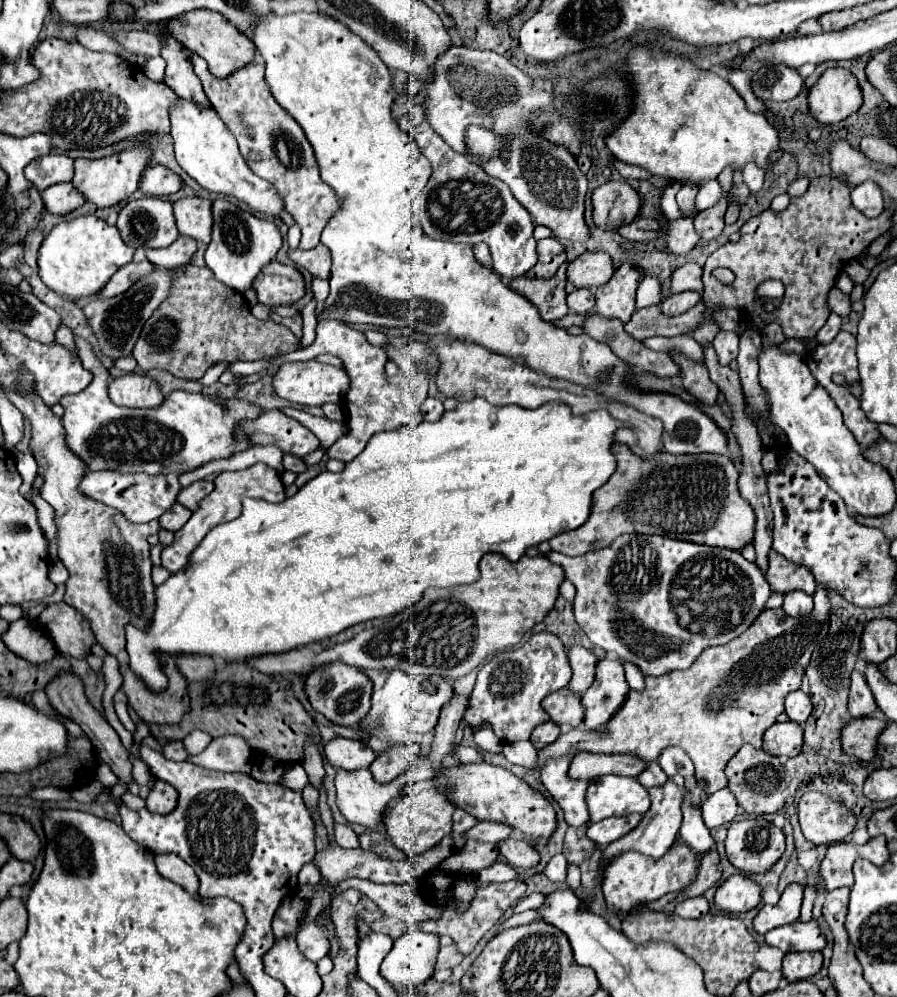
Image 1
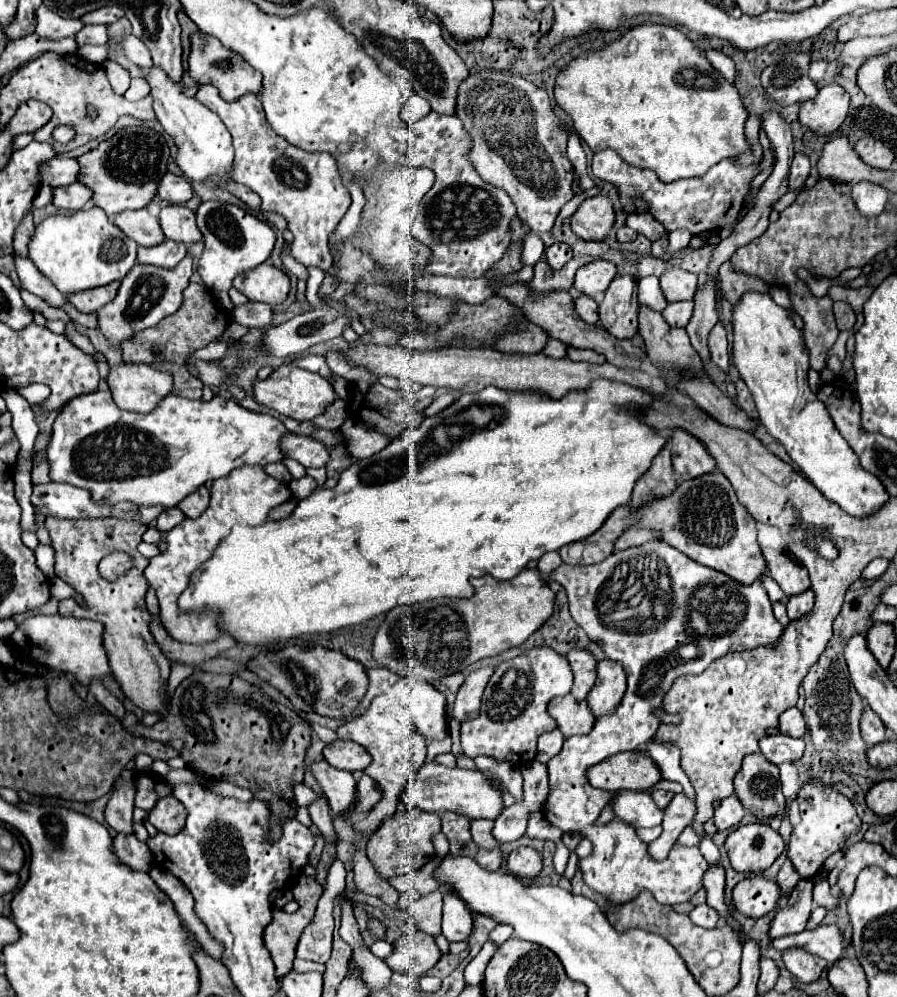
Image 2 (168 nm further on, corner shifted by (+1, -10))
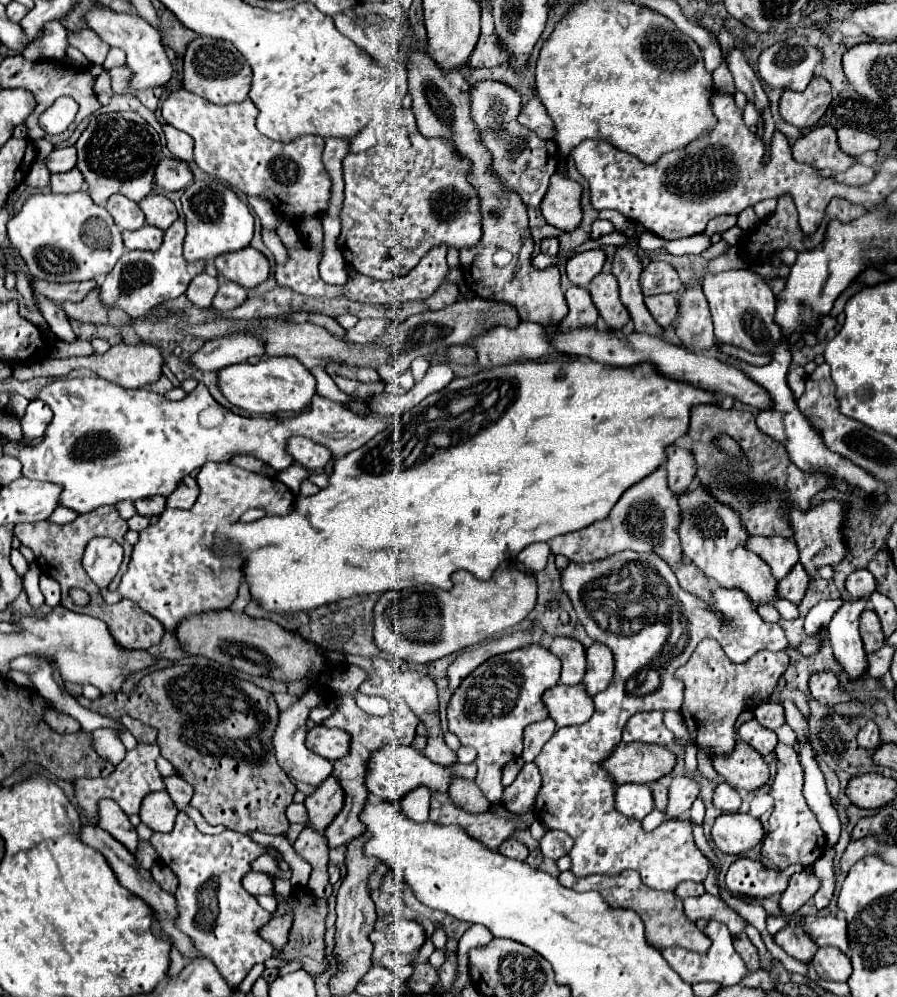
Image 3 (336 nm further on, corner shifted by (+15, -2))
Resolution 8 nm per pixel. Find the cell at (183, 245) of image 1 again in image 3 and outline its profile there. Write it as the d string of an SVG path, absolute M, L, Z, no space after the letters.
M143 225L141 229L135 231L125 231L123 233L123 243L127 249L145 249L145 251L155 251L161 245L161 235L163 231L151 225Z

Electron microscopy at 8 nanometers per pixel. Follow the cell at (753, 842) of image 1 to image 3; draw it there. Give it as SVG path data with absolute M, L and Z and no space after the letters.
M723 813L715 819L711 837L721 853L743 855L763 839L761 821L749 813Z

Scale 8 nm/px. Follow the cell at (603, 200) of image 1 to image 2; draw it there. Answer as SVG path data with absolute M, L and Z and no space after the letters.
M607 195L591 197L571 217L571 227L585 241L603 241L615 223L615 209Z

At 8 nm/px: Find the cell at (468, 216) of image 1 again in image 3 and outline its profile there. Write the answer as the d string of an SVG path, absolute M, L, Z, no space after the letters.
M401 109L397 111L393 117L389 117L389 123L379 129L377 133L377 145L367 149L367 151L361 151L361 153L353 153L353 155L347 155L343 159L343 181L345 181L345 199L343 199L343 205L341 205L341 235L337 239L337 247L339 251L343 253L345 257L345 263L351 265L353 269L357 269L359 273L363 275L369 275L373 279L393 279L395 275L407 275L419 261L421 257L425 255L425 251L429 251L431 247L435 245L449 245L449 247L457 247L457 249L463 249L463 247L473 247L479 243L481 239L481 213L479 213L479 199L475 195L475 189L469 185L467 181L467 173L469 173L469 161L461 159L455 149L453 149L453 143L445 141L445 139L425 139L419 131L417 131L417 125L415 125L415 115L411 109Z

